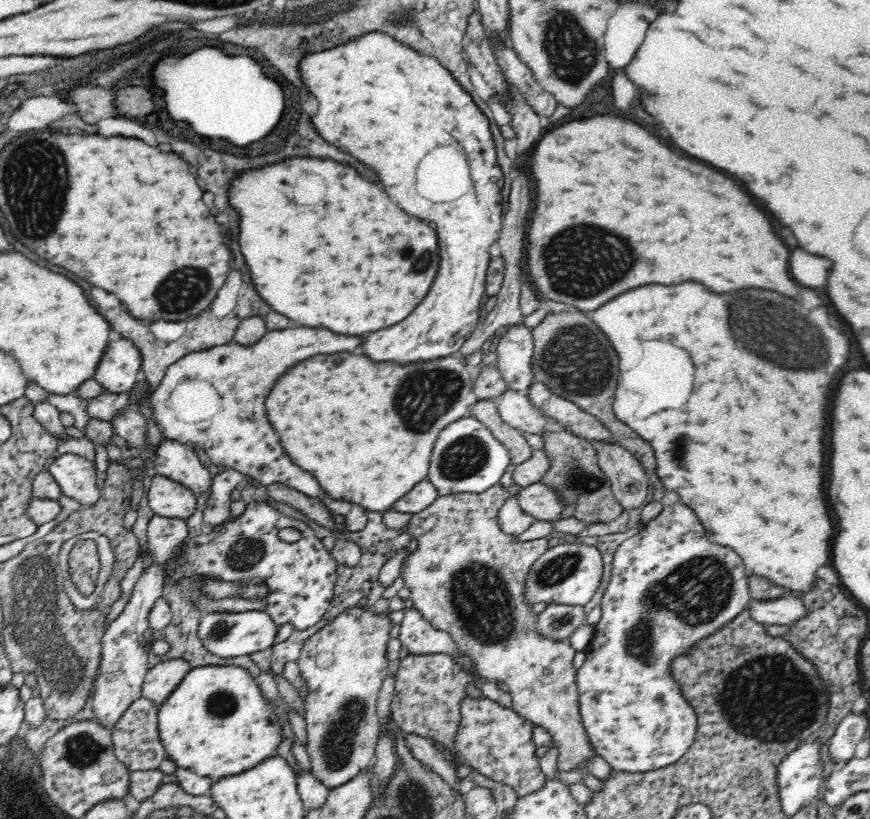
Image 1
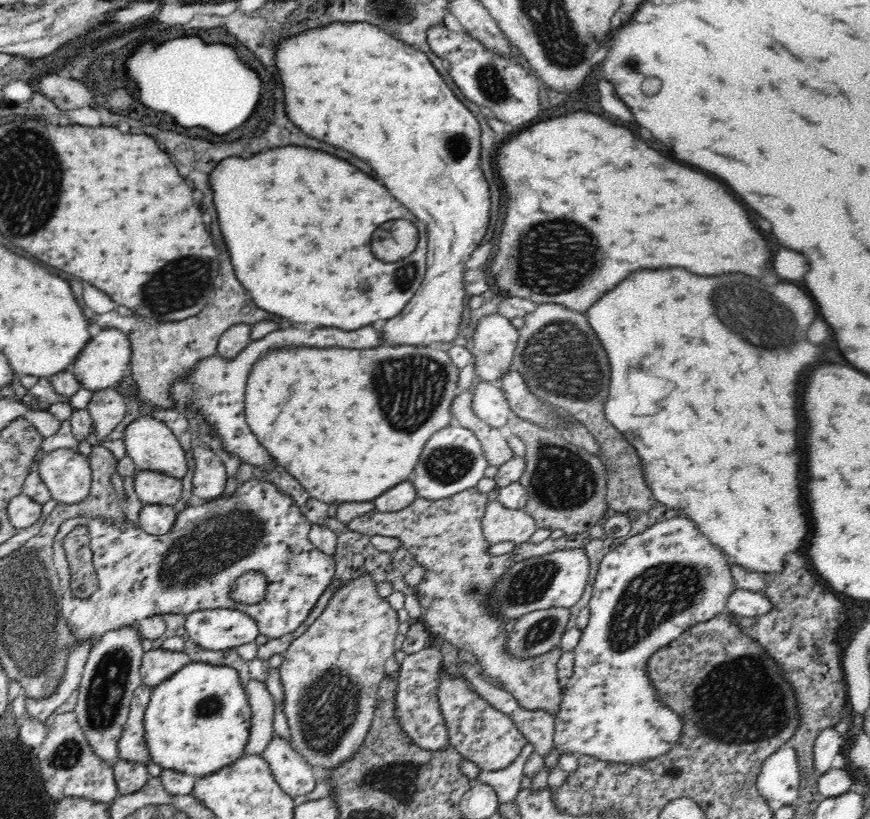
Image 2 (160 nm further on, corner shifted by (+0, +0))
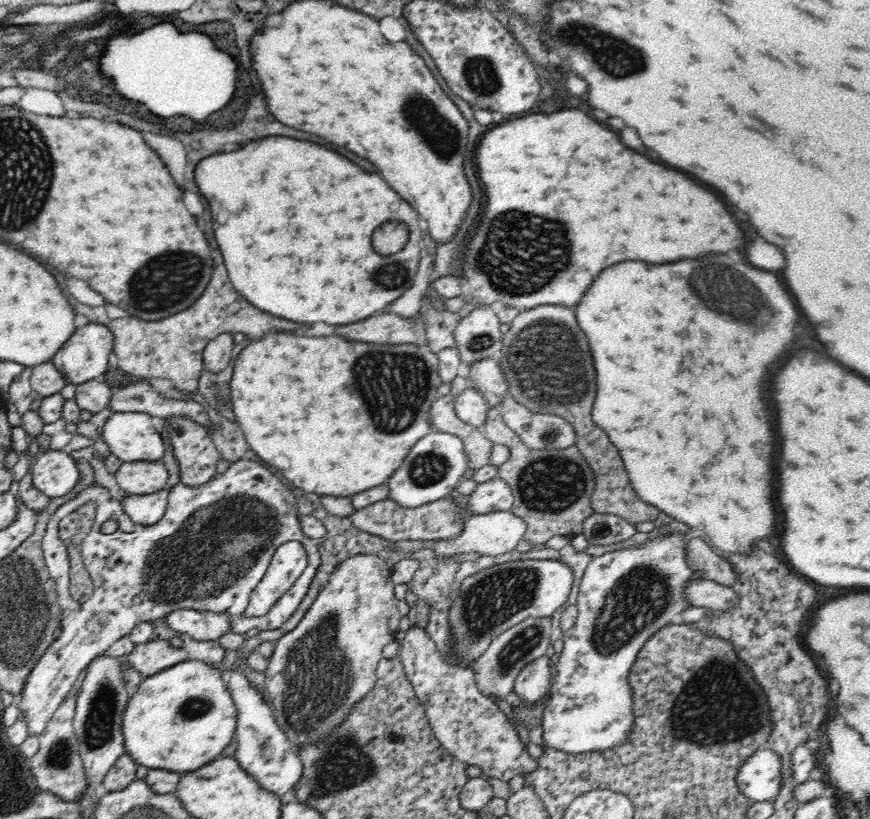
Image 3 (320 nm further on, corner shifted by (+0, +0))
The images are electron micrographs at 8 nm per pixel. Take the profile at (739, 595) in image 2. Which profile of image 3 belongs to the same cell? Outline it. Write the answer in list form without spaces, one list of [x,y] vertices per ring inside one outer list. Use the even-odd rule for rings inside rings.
[[[703,577],[686,582],[682,594],[692,607],[704,607],[708,610],[728,610],[738,605],[738,593],[732,587]]]

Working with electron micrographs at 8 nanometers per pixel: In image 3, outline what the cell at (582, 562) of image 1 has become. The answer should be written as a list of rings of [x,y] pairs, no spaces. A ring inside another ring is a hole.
[[[518,560],[494,564],[462,579],[452,592],[452,604],[447,612],[450,638],[448,651],[440,652],[442,659],[450,665],[468,666],[490,646],[492,639],[527,618],[551,617],[564,606],[572,590],[572,570],[556,560]]]

